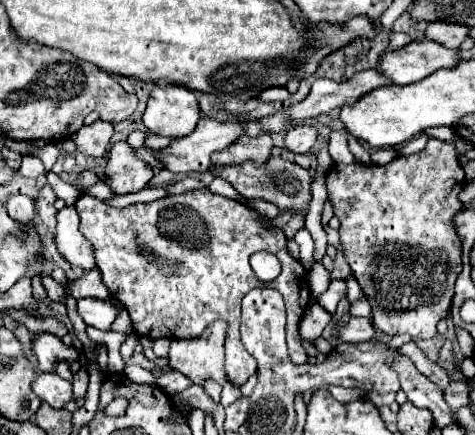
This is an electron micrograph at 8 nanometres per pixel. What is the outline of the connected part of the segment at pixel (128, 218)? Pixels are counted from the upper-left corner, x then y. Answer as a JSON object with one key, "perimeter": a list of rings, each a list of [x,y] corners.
{"perimeter":[[[209,189],[201,191],[189,191],[183,195],[167,195],[159,201],[153,203],[135,203],[123,209],[111,207],[105,201],[91,197],[87,193],[81,193],[75,209],[79,213],[81,225],[79,231],[93,243],[95,249],[95,263],[101,271],[101,277],[105,281],[105,287],[109,289],[111,297],[115,297],[119,303],[123,303],[131,315],[133,329],[139,337],[147,337],[151,341],[155,339],[197,339],[209,323],[215,319],[227,321],[227,333],[225,347],[227,347],[227,357],[225,357],[225,371],[229,383],[241,387],[257,369],[257,361],[253,361],[253,355],[245,351],[239,339],[239,313],[241,313],[241,299],[255,287],[265,287],[255,281],[255,273],[249,265],[249,257],[255,251],[269,251],[273,253],[281,265],[283,271],[277,277],[277,281],[269,283],[267,287],[277,287],[281,289],[281,295],[286,307],[286,341],[288,341],[288,352],[293,363],[307,363],[309,355],[305,347],[301,345],[301,335],[299,335],[299,321],[303,317],[303,311],[309,305],[311,299],[311,289],[309,289],[309,273],[307,269],[293,259],[287,249],[285,249],[285,235],[281,229],[265,229],[263,217],[255,211],[249,209],[247,205],[213,195]]]}

